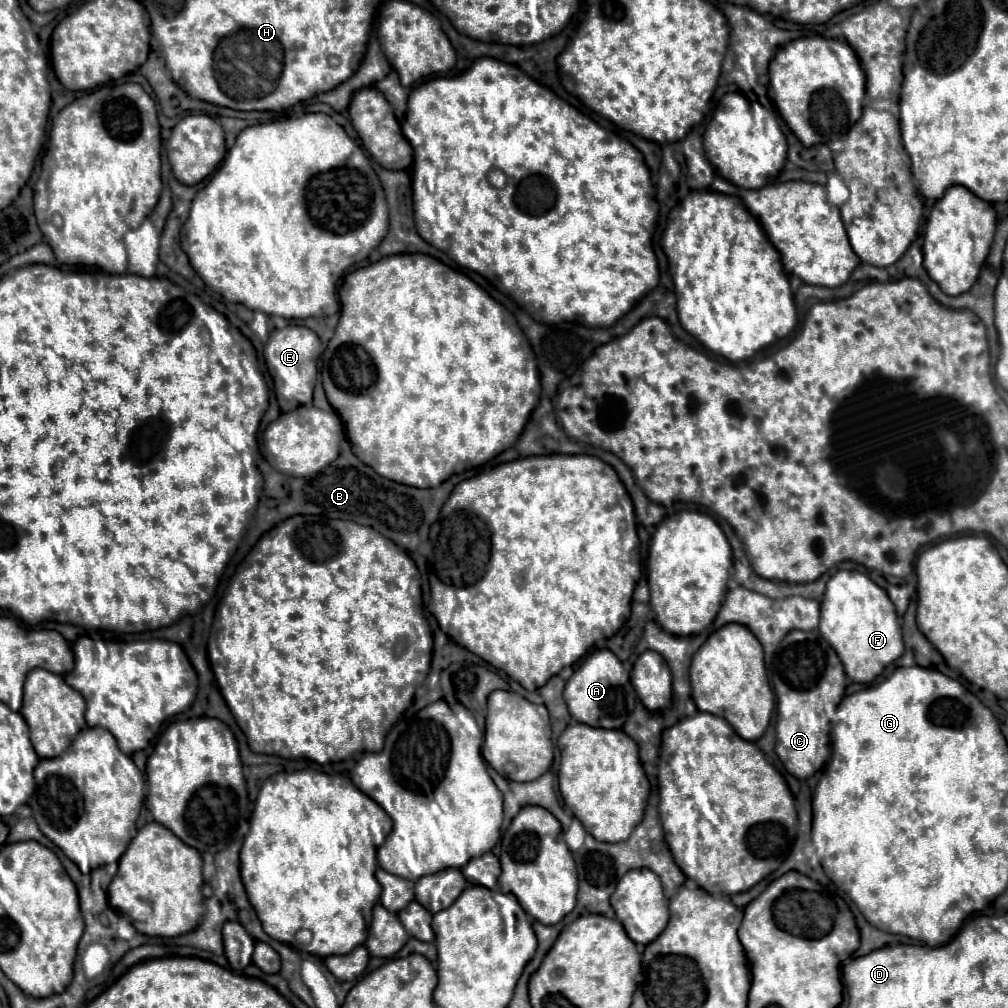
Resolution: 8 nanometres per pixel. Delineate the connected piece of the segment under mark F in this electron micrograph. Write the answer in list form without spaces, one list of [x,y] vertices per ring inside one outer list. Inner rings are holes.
[[[840,570],[828,580],[820,604],[820,634],[836,650],[846,676],[860,684],[874,682],[904,652],[902,628],[892,600],[866,574],[856,570]]]

